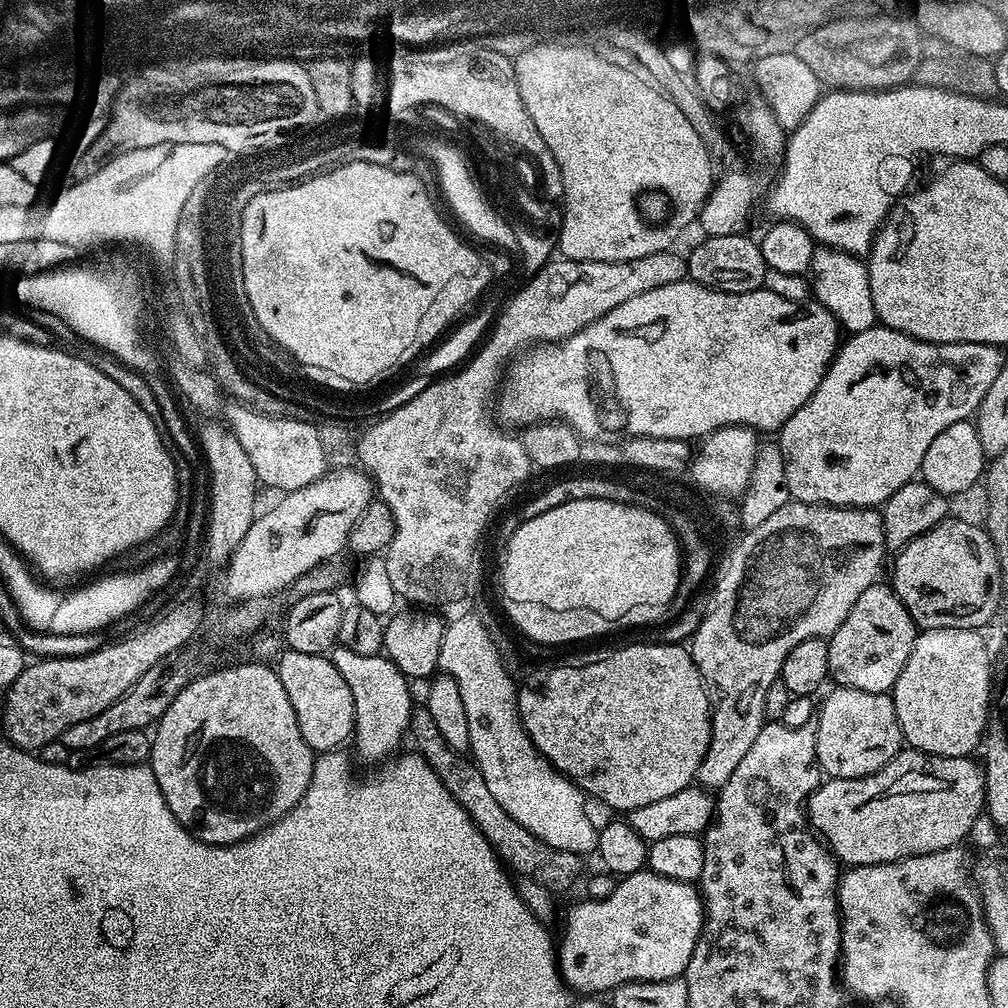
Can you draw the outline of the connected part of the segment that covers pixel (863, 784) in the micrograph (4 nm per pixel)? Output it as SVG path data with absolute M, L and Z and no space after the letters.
M905 747L896 753L894 759L886 762L886 766L879 768L874 774L862 778L828 778L820 787L808 795L806 801L806 815L813 832L820 837L829 852L844 866L870 866L871 864L885 864L901 860L907 856L921 856L922 854L934 854L947 848L963 845L969 839L974 822L981 819L984 812L984 770L979 763L975 764L972 756L929 756L927 752L917 752L915 748Z

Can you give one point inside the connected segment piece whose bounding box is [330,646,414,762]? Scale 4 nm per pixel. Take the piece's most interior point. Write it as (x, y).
(383, 703)

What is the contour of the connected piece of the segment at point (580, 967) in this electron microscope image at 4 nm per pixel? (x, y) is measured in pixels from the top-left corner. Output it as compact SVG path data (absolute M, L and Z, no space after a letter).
M645 870L635 872L629 876L623 877L617 883L614 894L610 894L601 900L589 900L581 898L576 905L568 912L568 917L564 920L564 937L558 940L558 963L560 966L560 974L569 989L576 994L608 994L613 988L617 988L620 984L626 982L634 982L635 980L674 980L683 977L685 970L690 962L690 954L694 954L694 946L700 937L700 931L704 925L704 897L700 894L700 889L695 883L687 880L675 880L674 878L666 878L659 876L657 872Z

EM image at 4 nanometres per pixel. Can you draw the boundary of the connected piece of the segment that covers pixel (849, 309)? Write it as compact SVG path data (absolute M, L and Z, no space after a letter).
M823 246L812 253L810 269L810 292L815 303L821 304L840 323L845 333L861 332L877 327L874 302L870 298L870 284L863 259L849 252L837 252Z

